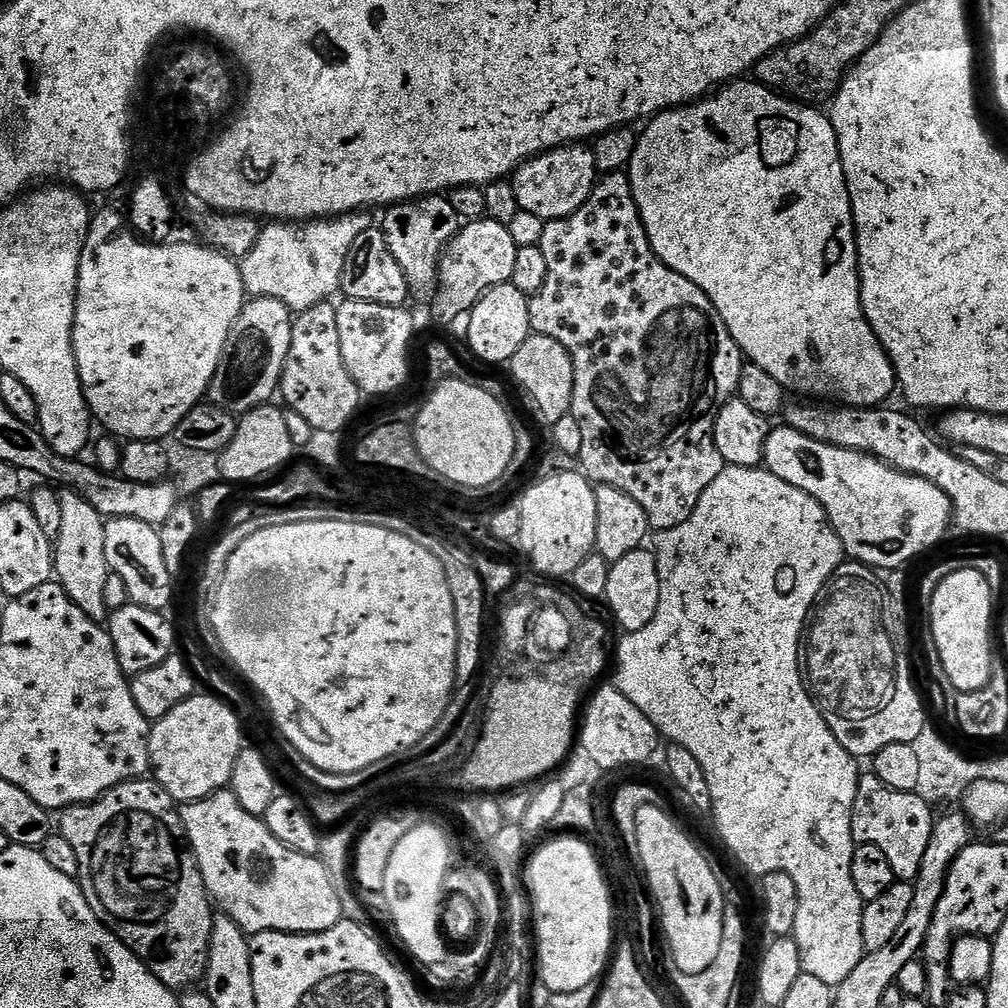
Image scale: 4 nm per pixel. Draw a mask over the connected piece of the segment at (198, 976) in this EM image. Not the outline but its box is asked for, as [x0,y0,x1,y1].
[59,778,214,990]

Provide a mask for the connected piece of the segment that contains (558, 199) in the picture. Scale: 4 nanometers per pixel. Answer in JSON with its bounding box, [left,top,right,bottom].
[511,142,597,222]

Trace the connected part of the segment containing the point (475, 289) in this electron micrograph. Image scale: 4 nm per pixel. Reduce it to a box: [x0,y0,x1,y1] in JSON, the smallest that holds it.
[430,219,517,324]

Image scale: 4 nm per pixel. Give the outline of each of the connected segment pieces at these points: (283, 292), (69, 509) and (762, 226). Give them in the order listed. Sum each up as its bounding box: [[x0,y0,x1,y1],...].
[[239,211,374,314],[54,490,110,624],[627,78,898,408]]

